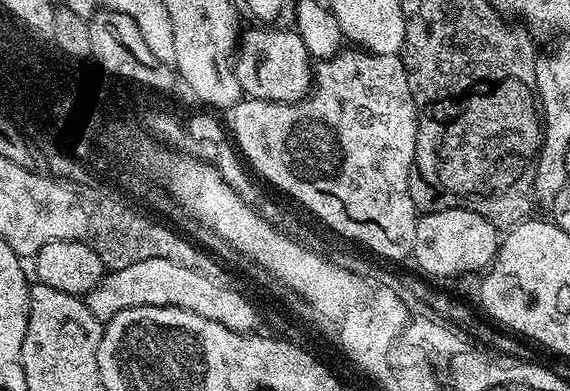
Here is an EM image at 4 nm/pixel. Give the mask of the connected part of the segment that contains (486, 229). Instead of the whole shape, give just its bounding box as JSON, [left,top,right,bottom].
[411,210,499,278]

